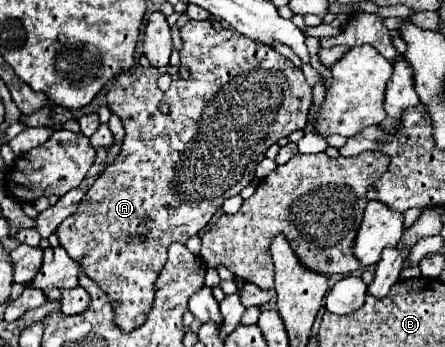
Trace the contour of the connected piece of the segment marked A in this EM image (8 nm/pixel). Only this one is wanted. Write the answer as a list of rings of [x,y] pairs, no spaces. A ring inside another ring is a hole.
[[[188,21],[182,29],[180,29],[180,35],[182,35],[182,49],[180,49],[180,61],[182,65],[186,65],[190,69],[190,77],[188,79],[180,79],[178,77],[178,67],[164,67],[162,71],[156,69],[156,67],[134,67],[132,71],[126,71],[122,75],[118,75],[112,83],[112,87],[108,89],[106,93],[106,103],[108,103],[108,109],[120,117],[122,125],[124,125],[124,131],[126,131],[126,137],[124,137],[124,143],[122,143],[122,153],[118,155],[118,159],[106,167],[106,171],[94,181],[94,185],[88,189],[88,193],[84,195],[82,203],[78,205],[76,213],[70,215],[68,219],[64,219],[56,231],[58,239],[60,239],[60,245],[74,253],[72,257],[78,259],[82,271],[98,283],[98,287],[110,297],[115,310],[114,323],[118,323],[124,331],[134,331],[138,325],[142,325],[146,321],[146,311],[150,311],[152,303],[154,303],[154,283],[158,279],[158,273],[162,271],[164,263],[166,263],[166,249],[170,243],[178,241],[178,243],[186,243],[192,235],[198,235],[212,219],[212,215],[222,207],[224,199],[228,197],[234,197],[238,195],[252,179],[254,179],[254,169],[256,165],[264,159],[268,147],[272,147],[274,143],[278,143],[282,137],[288,137],[290,133],[302,129],[306,125],[306,109],[310,107],[312,103],[312,87],[308,85],[308,81],[304,79],[302,75],[302,69],[296,67],[292,61],[288,61],[286,57],[282,57],[280,53],[276,53],[274,49],[270,49],[268,45],[262,45],[262,43],[254,43],[252,39],[246,39],[244,35],[238,35],[238,31],[228,31],[228,29],[222,29],[222,31],[214,31],[212,23],[210,21]],[[162,73],[168,73],[172,77],[172,85],[170,89],[164,93],[158,89],[158,83],[156,79],[162,75]],[[166,101],[170,105],[170,111],[164,115],[158,105]]]

